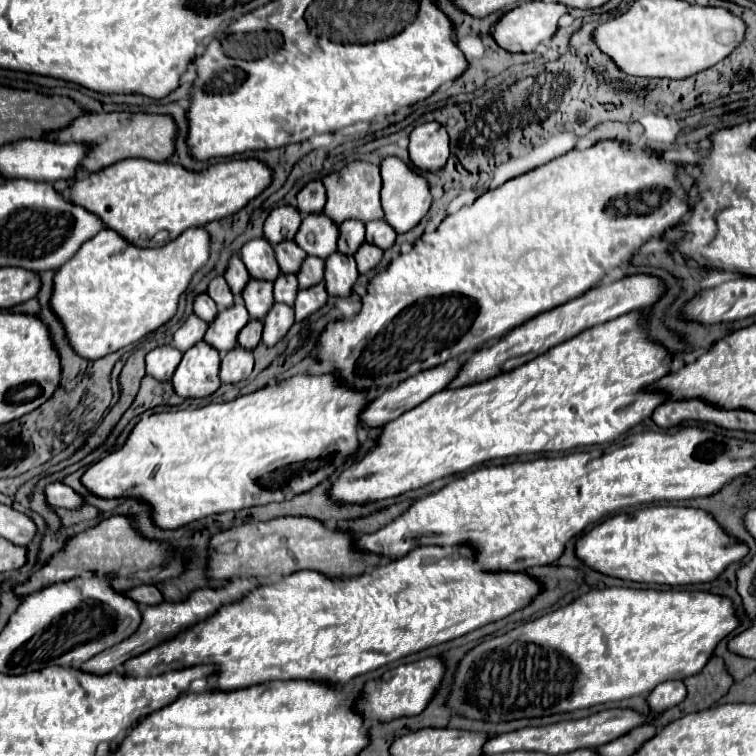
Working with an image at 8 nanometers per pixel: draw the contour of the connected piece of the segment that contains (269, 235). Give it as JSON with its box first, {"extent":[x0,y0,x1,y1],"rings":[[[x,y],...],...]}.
{"extent":[265,206,303,246],"rings":[[[279,206],[265,220],[265,238],[273,246],[277,246],[279,242],[285,240],[281,236],[281,230],[287,228],[287,238],[293,240],[295,234],[297,234],[297,230],[299,230],[299,226],[301,226],[301,220],[303,218],[301,218],[301,214],[299,214],[297,208],[293,208],[293,206]]]}

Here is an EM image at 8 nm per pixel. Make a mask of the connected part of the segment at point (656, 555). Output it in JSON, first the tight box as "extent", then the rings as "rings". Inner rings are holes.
{"extent":[575,506,749,586],"rings":[[[651,506],[607,518],[577,540],[575,552],[589,568],[615,578],[679,586],[715,580],[729,564],[741,562],[749,554],[749,546],[727,534],[705,510],[689,506]]]}

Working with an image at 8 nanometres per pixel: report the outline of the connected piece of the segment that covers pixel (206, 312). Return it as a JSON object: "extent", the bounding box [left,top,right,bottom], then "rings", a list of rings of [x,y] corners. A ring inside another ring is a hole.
{"extent":[193,294,217,324],"rings":[[[199,294],[195,298],[195,306],[193,308],[195,308],[195,316],[205,320],[207,324],[211,324],[211,320],[215,320],[215,316],[217,316],[217,306],[207,294]]]}

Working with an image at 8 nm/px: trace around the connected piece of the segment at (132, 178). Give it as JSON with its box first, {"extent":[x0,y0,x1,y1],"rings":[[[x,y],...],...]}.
{"extent":[71,158,273,246],"rings":[[[127,158],[121,162],[115,162],[107,168],[101,168],[97,172],[85,174],[81,180],[73,184],[71,200],[77,204],[83,204],[89,212],[95,212],[101,216],[105,226],[111,230],[121,232],[131,240],[135,246],[143,246],[143,236],[151,238],[159,230],[169,230],[171,238],[177,238],[189,228],[207,226],[213,220],[221,220],[227,216],[237,214],[241,208],[245,208],[253,198],[257,198],[263,190],[267,190],[273,182],[273,168],[257,158],[243,158],[243,160],[229,160],[229,162],[217,162],[205,170],[187,170],[181,164],[171,162],[151,162],[143,158]]]}

